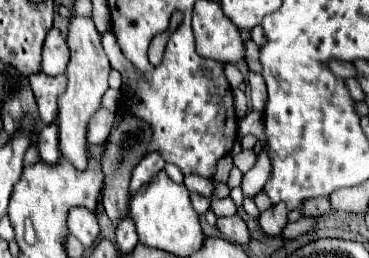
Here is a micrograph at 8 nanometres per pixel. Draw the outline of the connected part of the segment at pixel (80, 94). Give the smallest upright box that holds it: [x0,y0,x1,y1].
[57,16,111,172]

